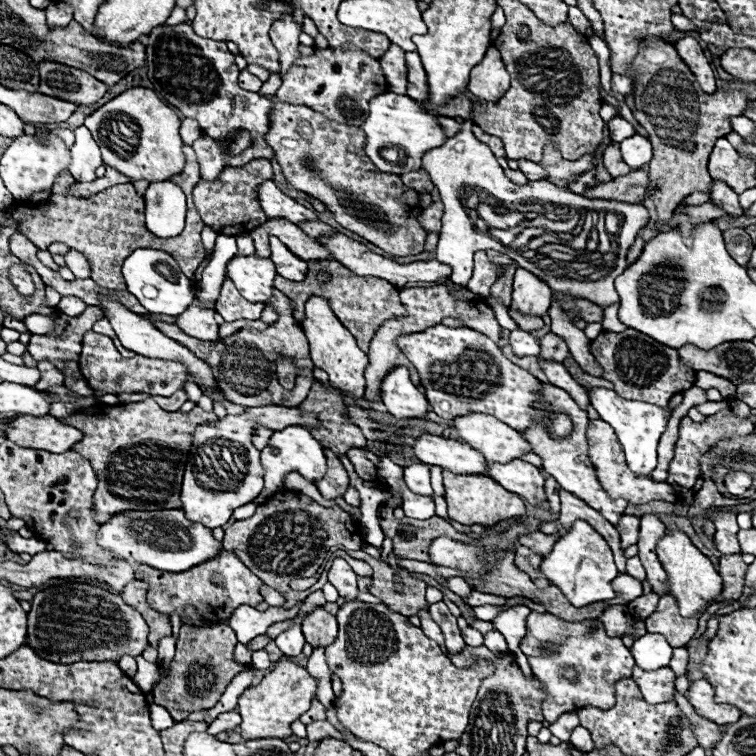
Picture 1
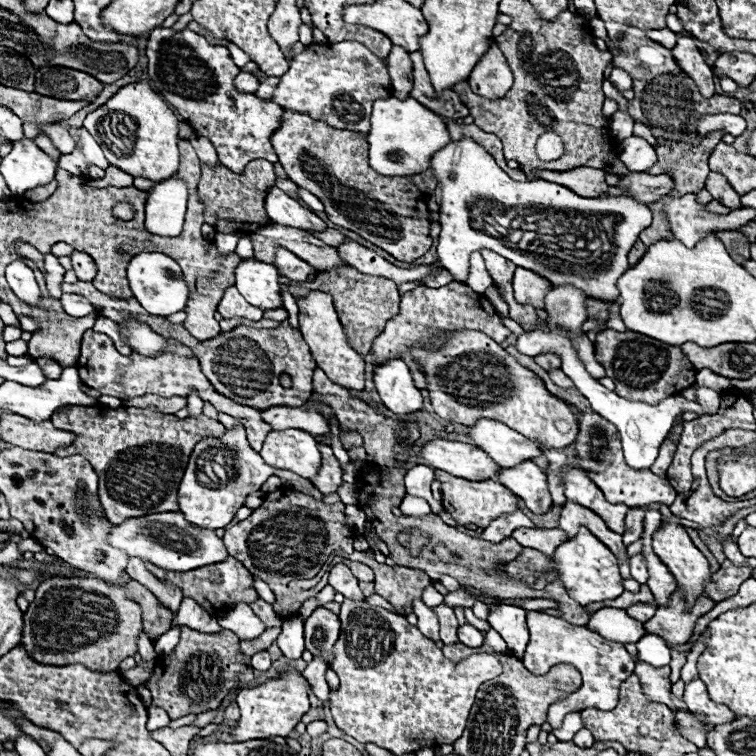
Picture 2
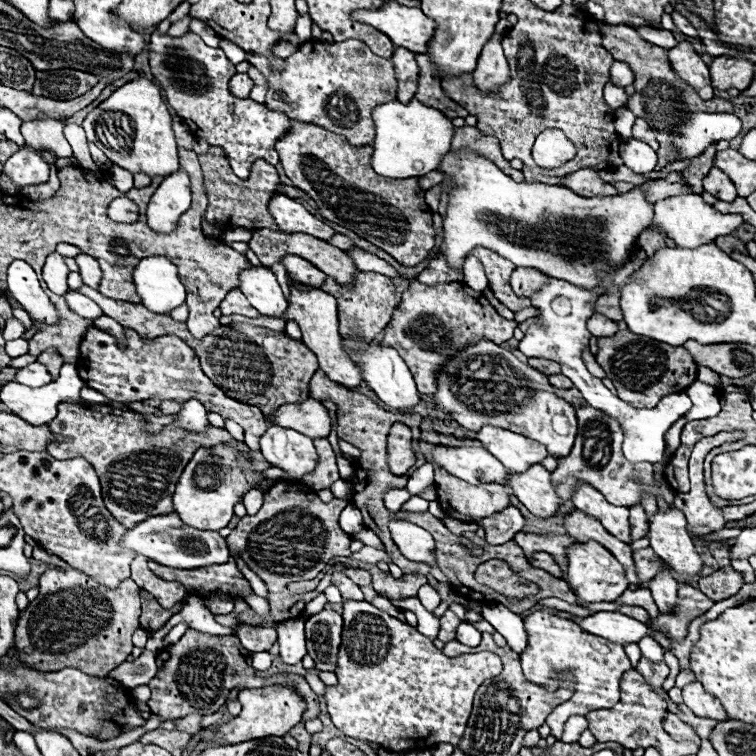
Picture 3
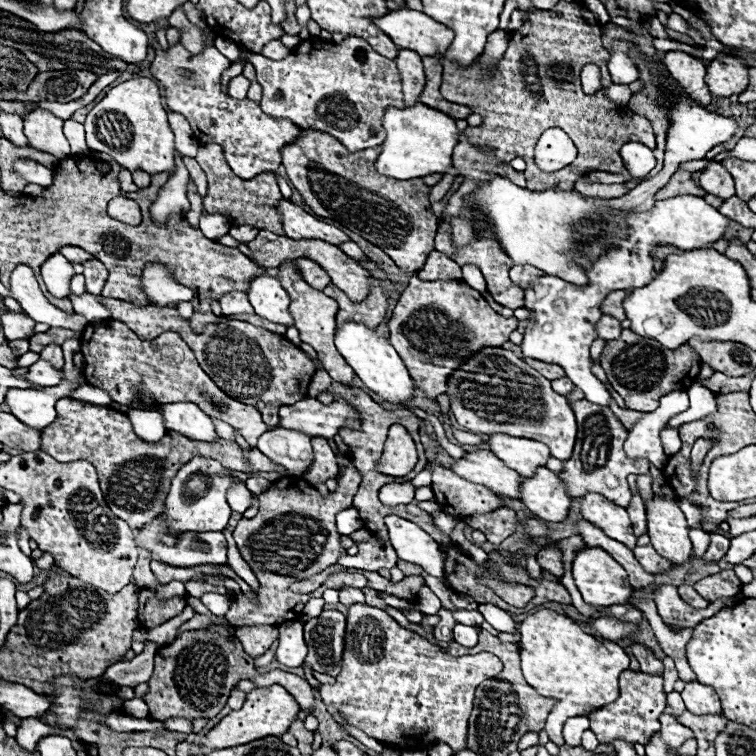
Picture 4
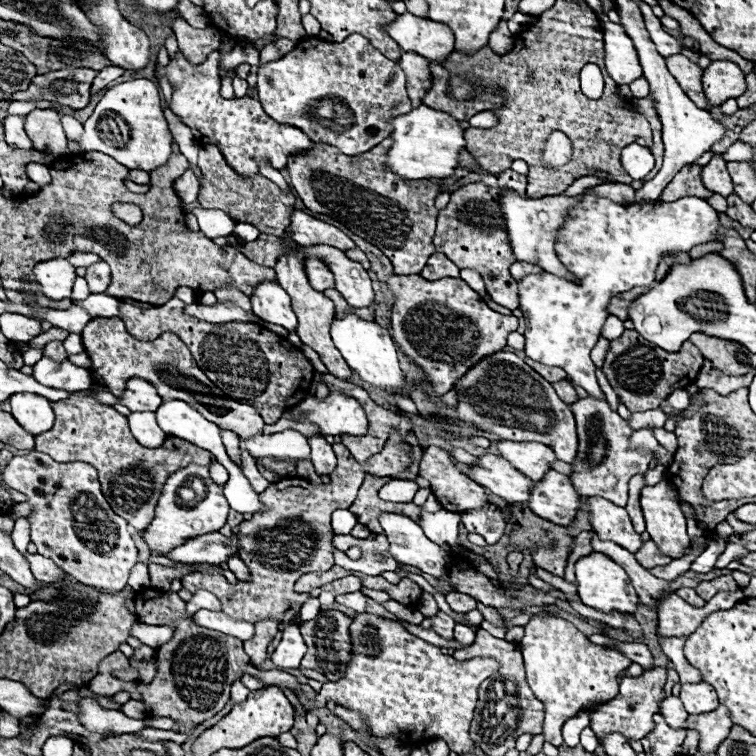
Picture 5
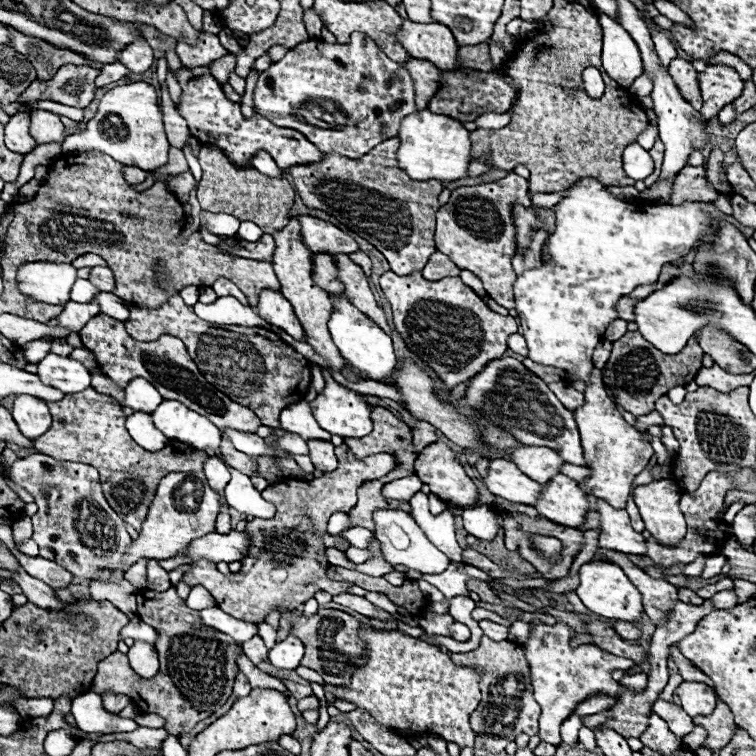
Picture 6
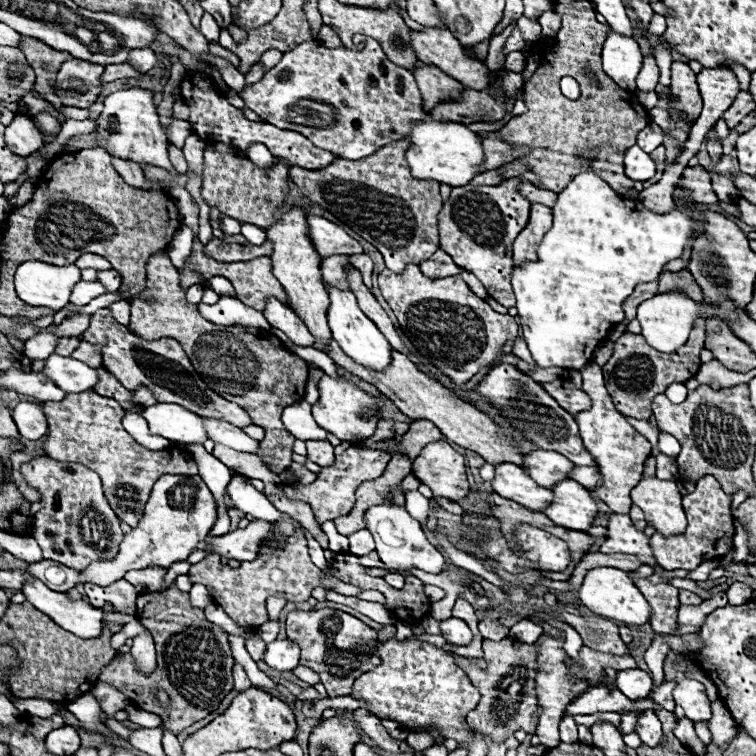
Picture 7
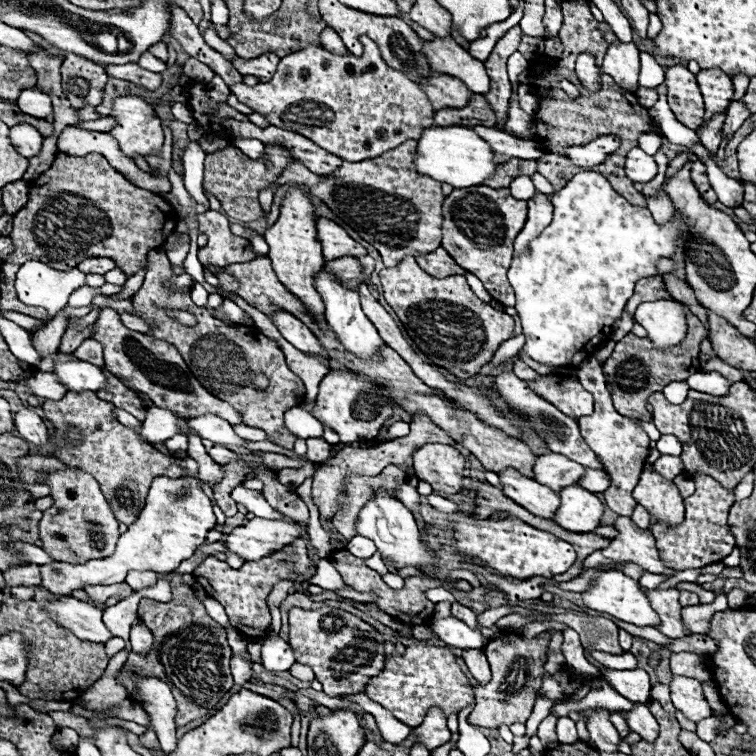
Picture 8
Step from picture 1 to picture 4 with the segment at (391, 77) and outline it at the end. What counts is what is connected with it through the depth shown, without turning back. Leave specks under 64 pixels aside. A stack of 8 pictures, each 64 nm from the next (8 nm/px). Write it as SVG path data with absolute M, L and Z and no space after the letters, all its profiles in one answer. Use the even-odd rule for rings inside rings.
M400 50L396 56L396 64L398 64L400 76L402 76L404 102L406 102L406 106L414 106L426 86L424 66L420 62L420 56L412 50Z

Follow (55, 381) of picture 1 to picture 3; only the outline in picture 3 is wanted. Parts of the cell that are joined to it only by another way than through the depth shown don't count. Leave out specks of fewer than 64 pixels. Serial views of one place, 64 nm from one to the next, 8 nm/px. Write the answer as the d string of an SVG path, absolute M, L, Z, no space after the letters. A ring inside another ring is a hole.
M46 350L44 354L38 356L38 360L40 360L42 364L46 364L46 368L48 368L48 372L50 372L52 376L58 376L60 366L64 364L64 360L60 358L60 352L58 352L58 350Z

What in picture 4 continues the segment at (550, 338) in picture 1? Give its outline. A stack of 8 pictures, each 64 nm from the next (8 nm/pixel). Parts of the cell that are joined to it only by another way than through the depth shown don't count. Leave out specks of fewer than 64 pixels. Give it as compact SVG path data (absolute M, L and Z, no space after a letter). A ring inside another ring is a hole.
M532 360L532 362L528 362L534 370L538 370L540 374L544 374L548 380L558 380L558 378L562 378L562 376L566 376L564 374L564 370L560 368L560 366L556 366L556 364L546 364L546 362L536 362L536 360Z

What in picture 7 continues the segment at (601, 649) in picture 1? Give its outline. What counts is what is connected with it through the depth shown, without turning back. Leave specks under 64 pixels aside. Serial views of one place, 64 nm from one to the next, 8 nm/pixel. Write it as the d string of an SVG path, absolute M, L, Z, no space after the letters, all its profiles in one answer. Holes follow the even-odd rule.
M546 632L540 636L540 654L538 654L538 676L536 676L536 692L538 692L538 700L544 708L538 728L536 728L536 736L540 738L540 742L548 748L556 748L560 744L558 738L558 724L564 716L564 708L578 698L580 694L584 694L588 688L596 686L600 682L600 676L604 676L604 666L610 666L614 670L628 670L628 668L636 668L636 662L632 656L614 656L614 654L604 654L598 650L590 650L590 648L582 648L580 650L580 660L582 664L578 666L570 656L566 656L562 644L564 640L554 640L552 636L548 636Z

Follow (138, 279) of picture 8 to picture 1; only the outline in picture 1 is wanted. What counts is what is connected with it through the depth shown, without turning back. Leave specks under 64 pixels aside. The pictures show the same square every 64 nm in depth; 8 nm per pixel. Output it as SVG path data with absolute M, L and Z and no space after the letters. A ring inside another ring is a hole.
M24 264L10 266L10 280L22 296L32 296L34 294L34 282L32 282L32 276L28 274L28 270L24 268Z

